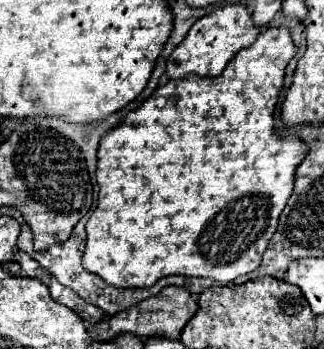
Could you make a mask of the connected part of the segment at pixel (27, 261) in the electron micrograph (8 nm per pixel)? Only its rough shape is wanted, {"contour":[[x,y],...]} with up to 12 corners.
{"contour":[[17,251],[17,263],[27,277],[41,279],[47,271],[31,255]]}

